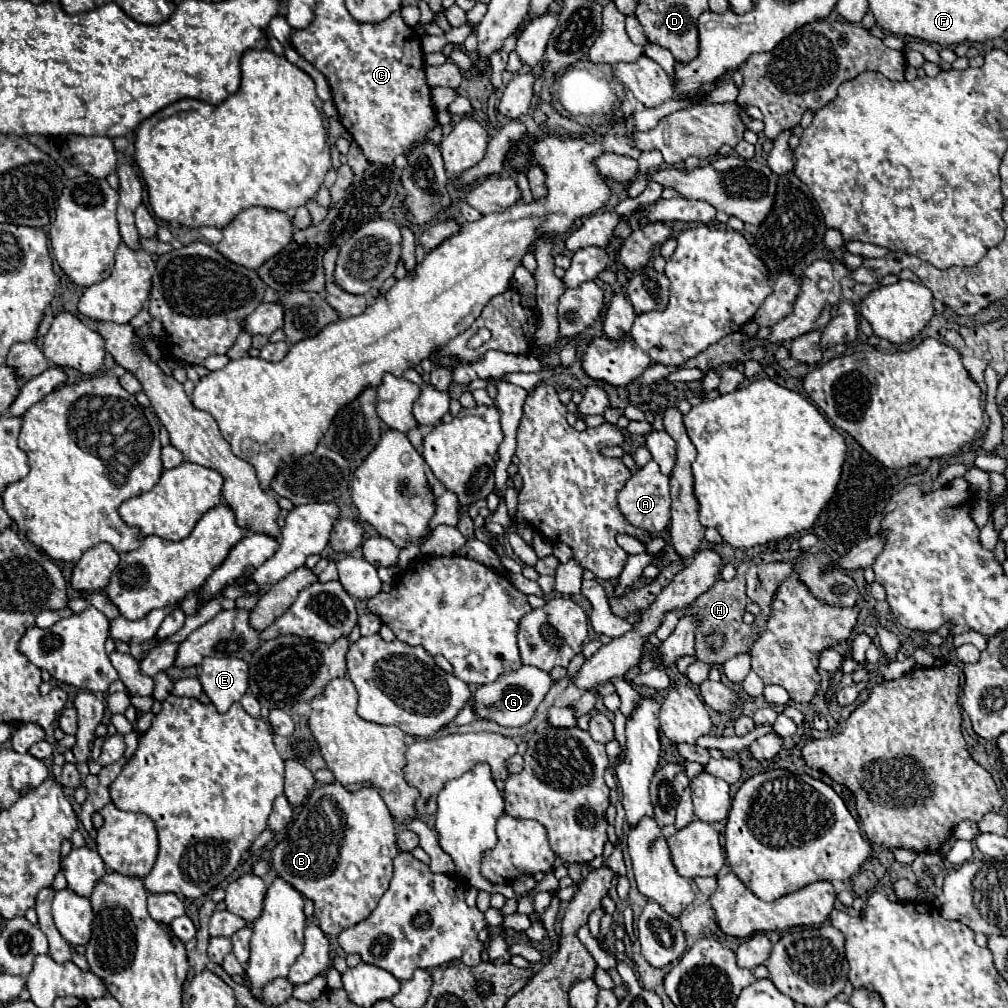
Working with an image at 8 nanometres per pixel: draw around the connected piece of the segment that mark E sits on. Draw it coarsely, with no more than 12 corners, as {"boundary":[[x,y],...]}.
{"boundary":[[205,657],[199,681],[219,713],[243,697],[243,659]]}

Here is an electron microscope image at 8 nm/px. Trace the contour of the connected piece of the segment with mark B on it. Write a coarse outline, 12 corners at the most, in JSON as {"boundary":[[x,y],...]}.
{"boundary":[[375,789],[309,795],[269,865],[321,931],[367,919],[397,827]]}

